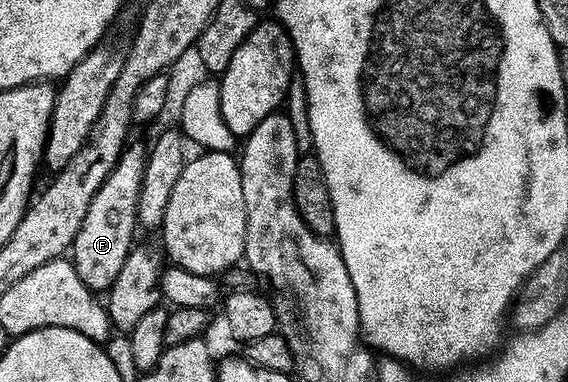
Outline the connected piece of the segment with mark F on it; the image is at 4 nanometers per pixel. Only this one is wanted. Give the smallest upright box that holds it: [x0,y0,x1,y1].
[70,143,146,294]

